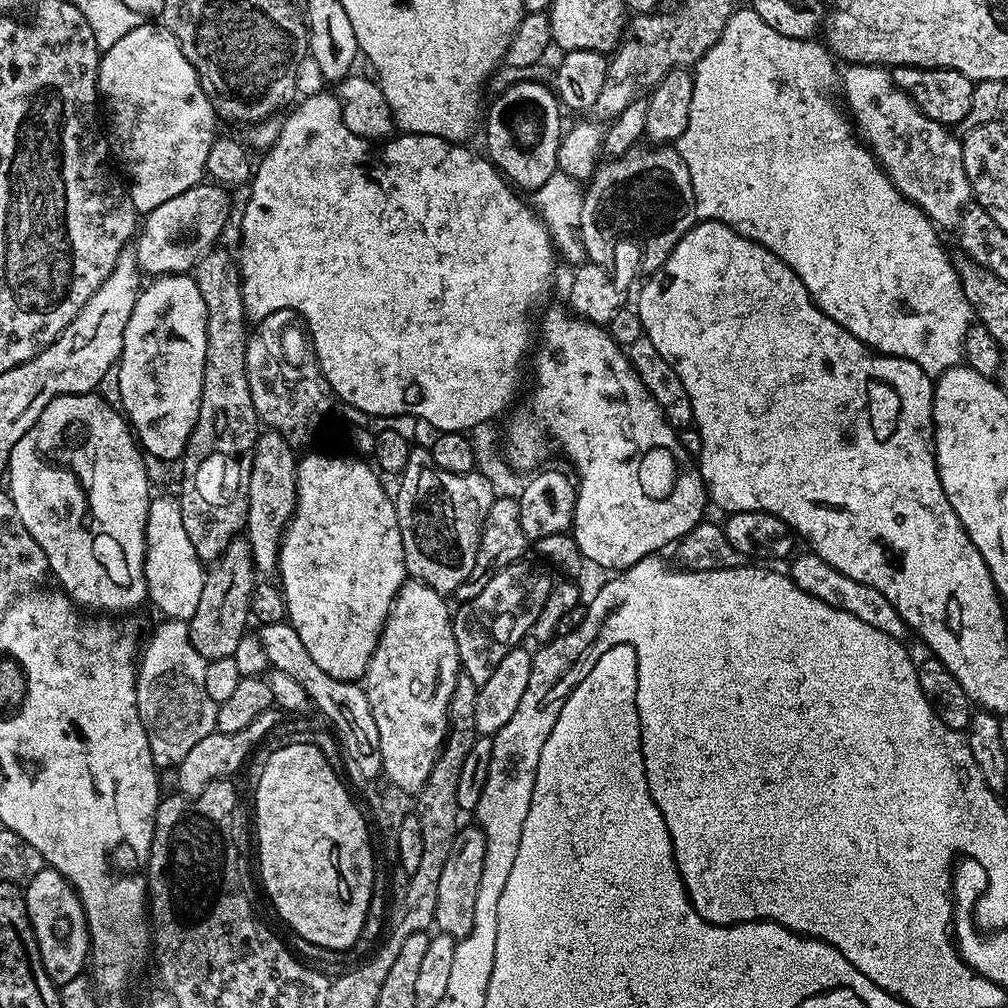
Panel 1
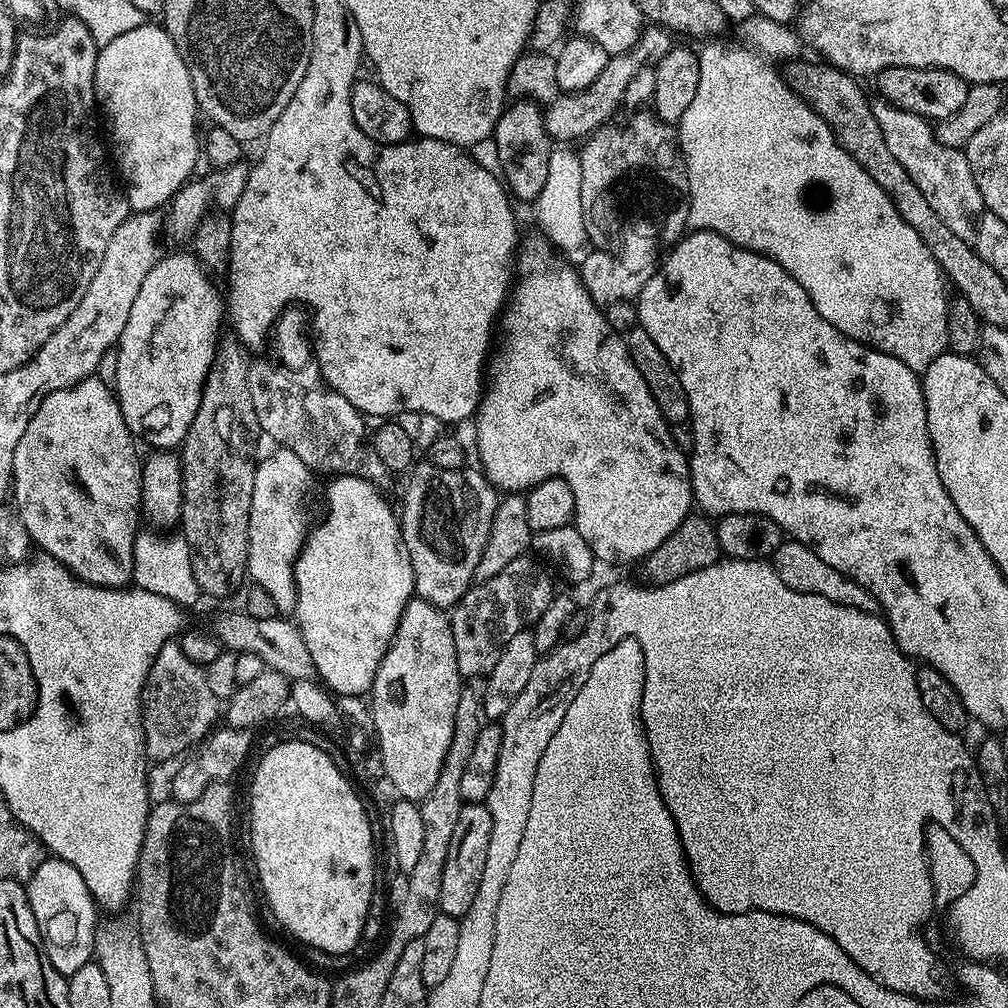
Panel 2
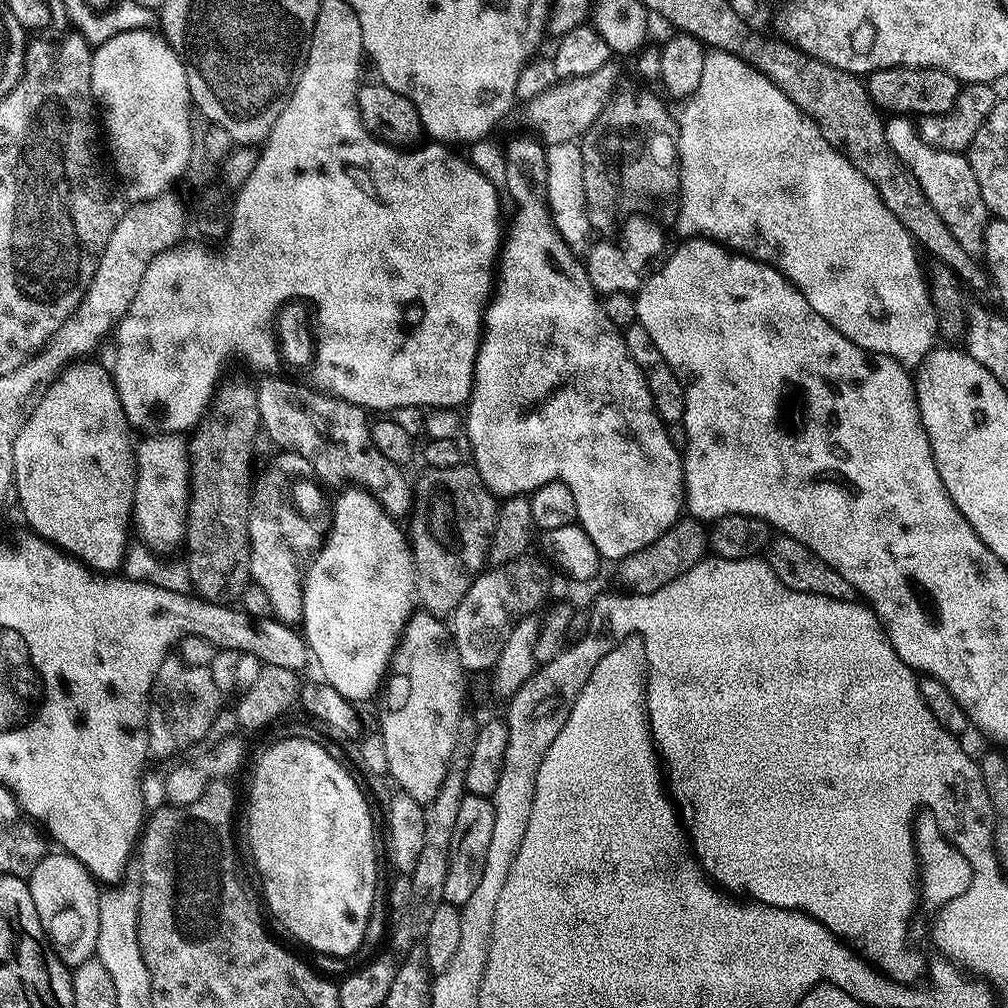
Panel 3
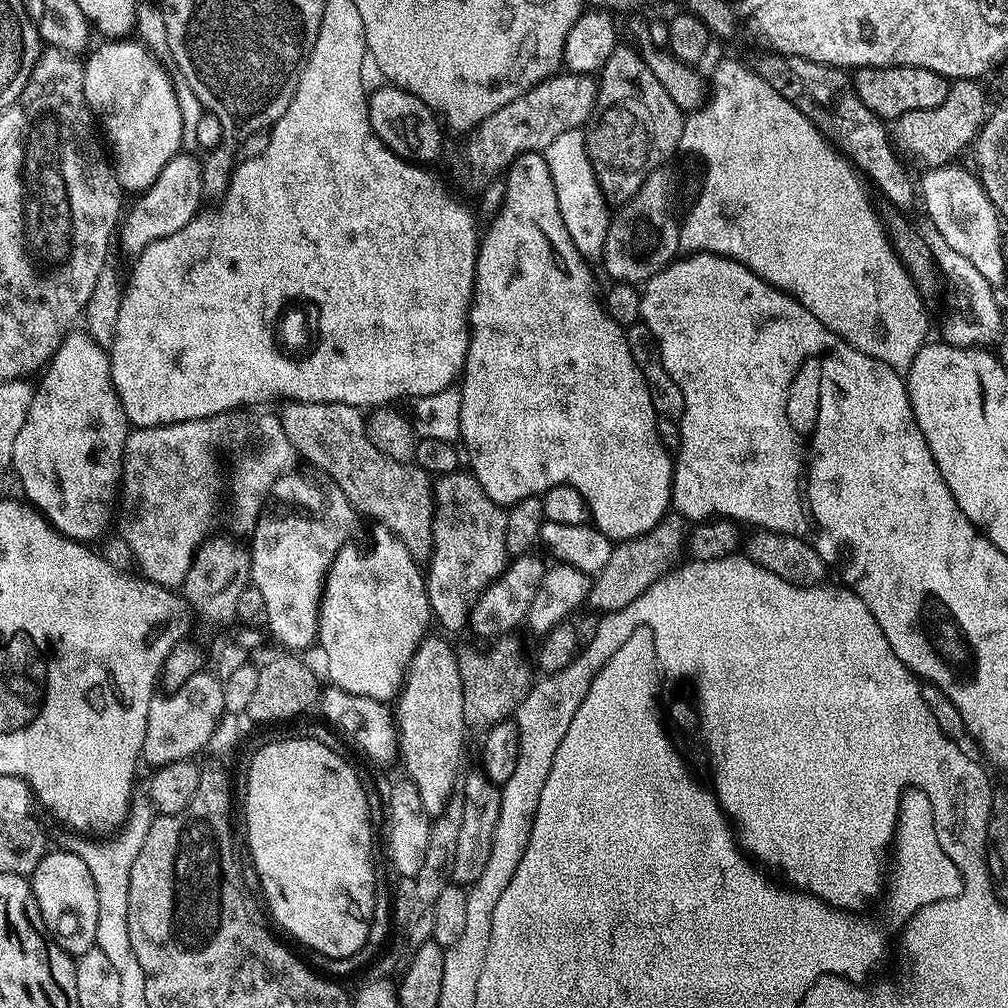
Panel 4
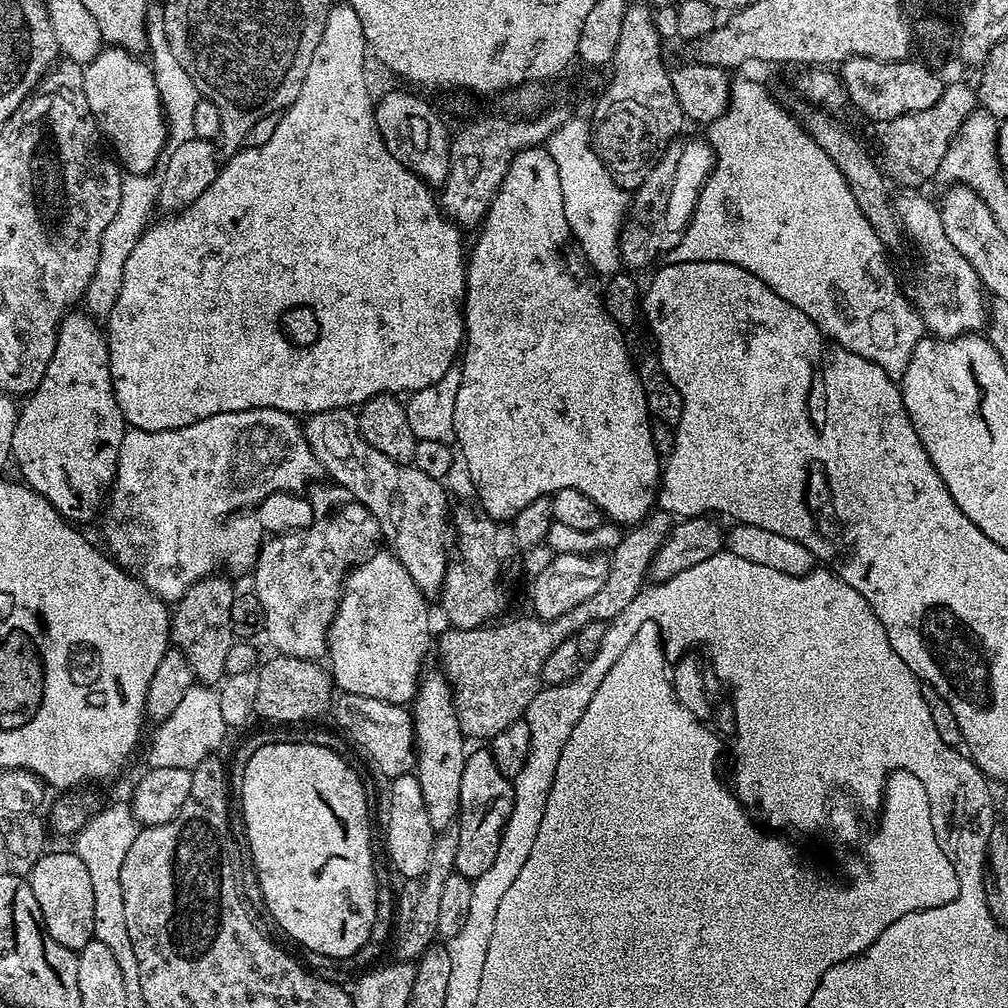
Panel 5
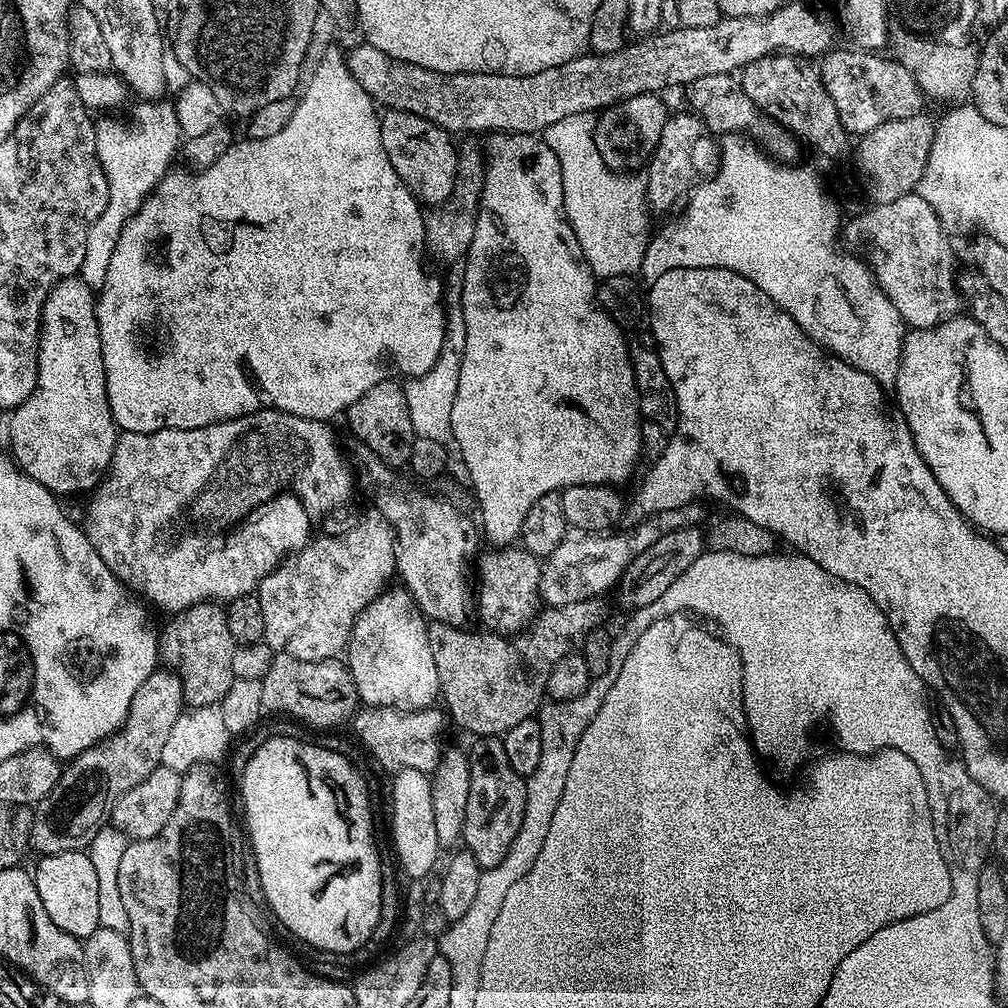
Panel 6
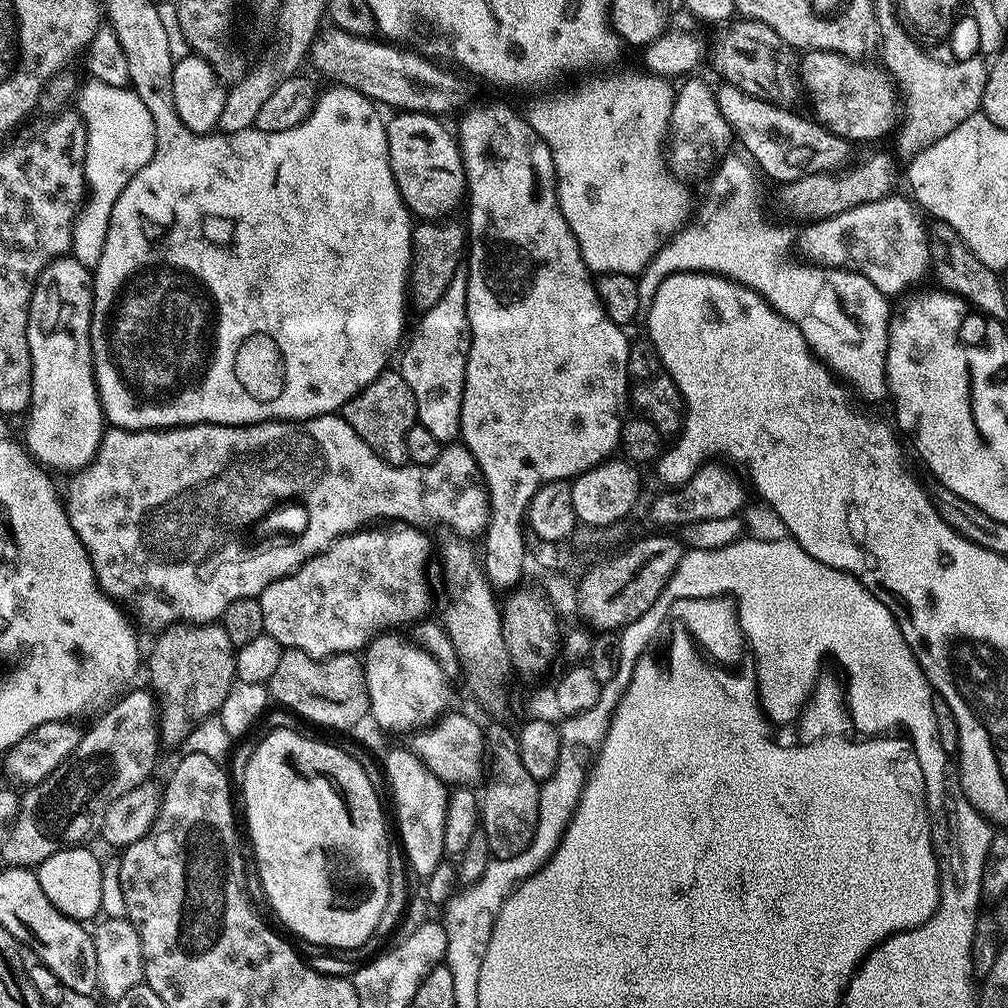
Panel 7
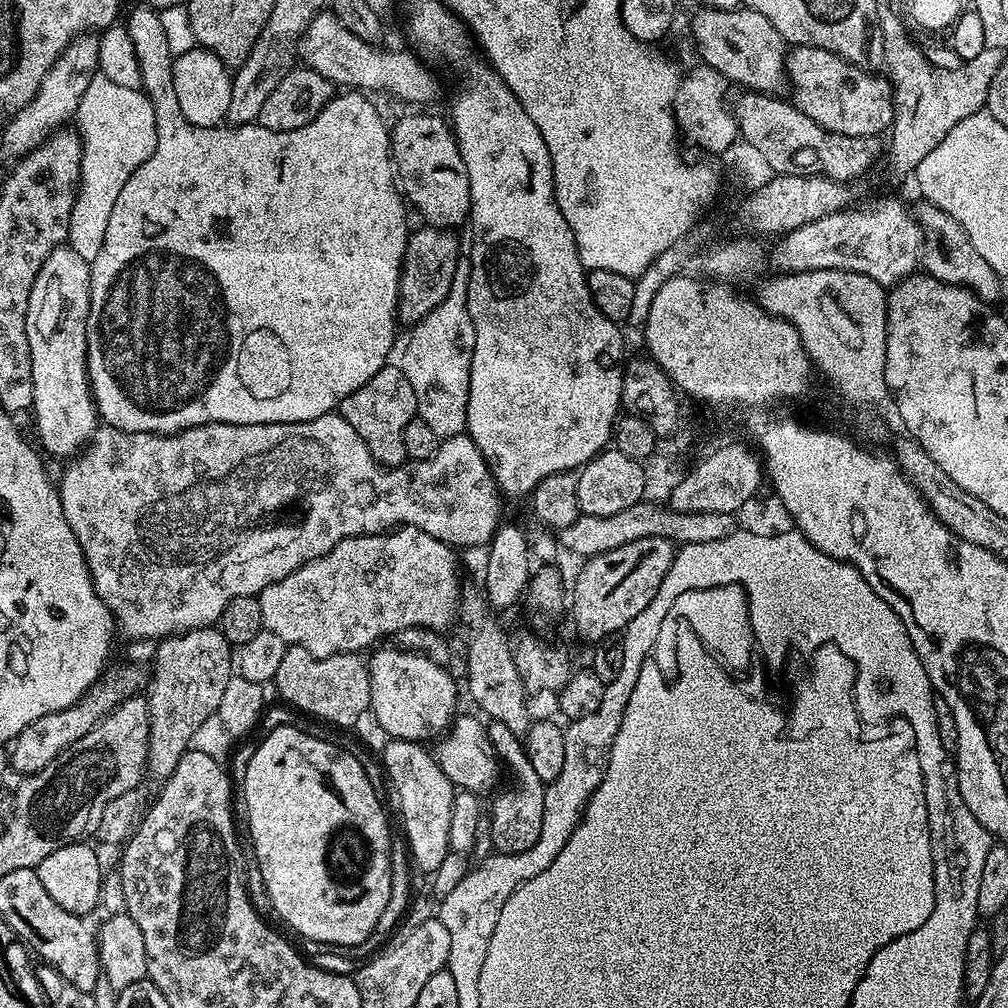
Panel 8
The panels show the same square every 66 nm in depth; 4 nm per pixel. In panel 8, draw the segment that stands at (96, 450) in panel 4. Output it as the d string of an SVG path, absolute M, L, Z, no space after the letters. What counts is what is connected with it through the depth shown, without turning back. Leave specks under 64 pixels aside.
M57 246L38 270L34 278L34 286L30 290L30 298L26 306L26 338L30 342L30 362L32 363L32 381L34 382L34 398L32 399L31 415L36 415L36 436L40 439L39 447L52 456L72 458L83 449L84 445L92 439L93 432L98 427L98 413L92 399L92 389L88 387L88 355L86 354L86 322L88 321L88 307L90 306L90 274L88 273L89 261L83 260L80 255L67 246Z

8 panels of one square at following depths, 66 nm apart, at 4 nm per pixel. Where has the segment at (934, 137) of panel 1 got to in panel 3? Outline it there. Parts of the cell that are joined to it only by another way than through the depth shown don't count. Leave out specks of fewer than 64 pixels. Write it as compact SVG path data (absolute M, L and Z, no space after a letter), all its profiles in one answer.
M896 114L885 119L884 130L890 149L910 168L930 205L938 212L942 221L961 243L962 249L971 254L980 254L984 250L984 227L988 225L990 213L984 204L982 190L978 190L978 178L970 170L967 155L959 152L943 152L931 148L920 137L917 125L907 115Z

